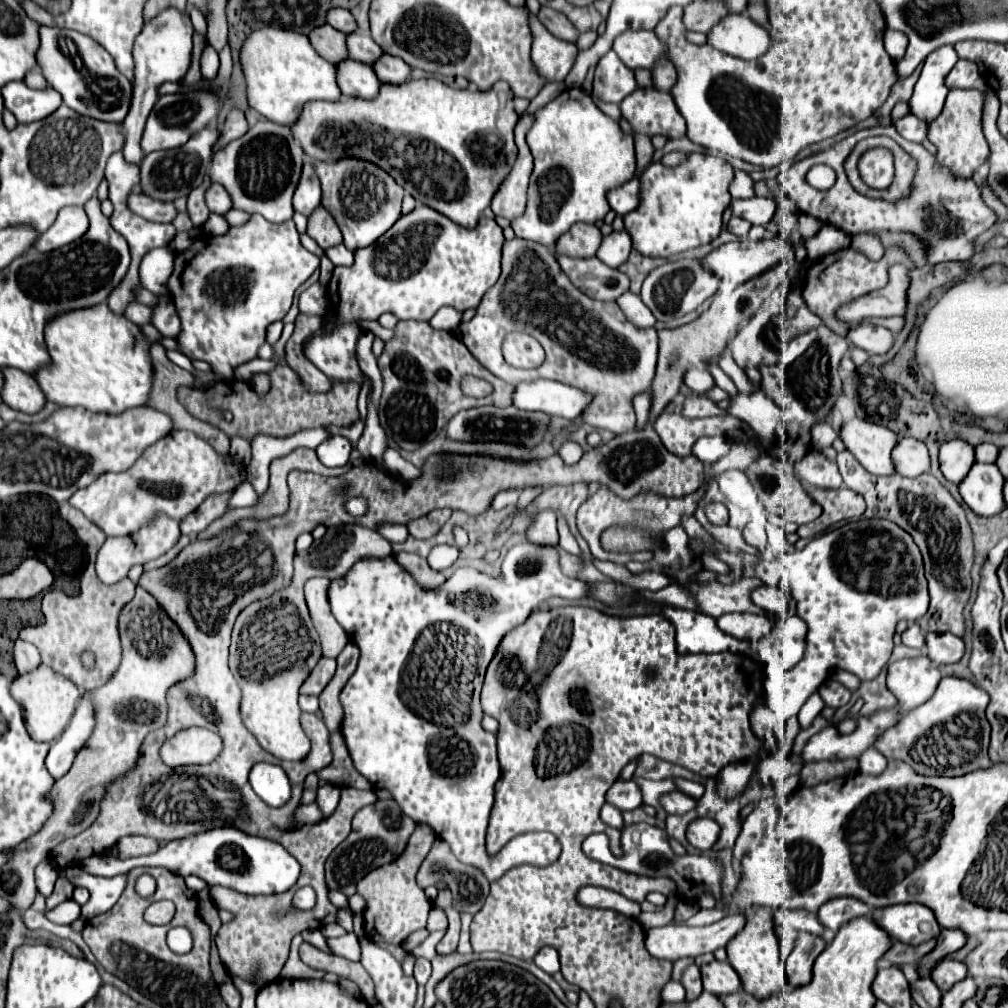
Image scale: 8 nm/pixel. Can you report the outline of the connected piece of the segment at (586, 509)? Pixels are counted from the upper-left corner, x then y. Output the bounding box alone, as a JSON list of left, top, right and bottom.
[577,486,705,566]

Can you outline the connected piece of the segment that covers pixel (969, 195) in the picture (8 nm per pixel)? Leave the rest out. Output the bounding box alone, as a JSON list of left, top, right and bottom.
[777,124,997,264]

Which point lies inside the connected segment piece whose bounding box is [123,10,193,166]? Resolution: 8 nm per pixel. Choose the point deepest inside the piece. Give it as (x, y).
(163, 52)

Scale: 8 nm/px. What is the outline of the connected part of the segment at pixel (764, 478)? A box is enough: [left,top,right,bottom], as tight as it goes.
[745,456,821,524]

